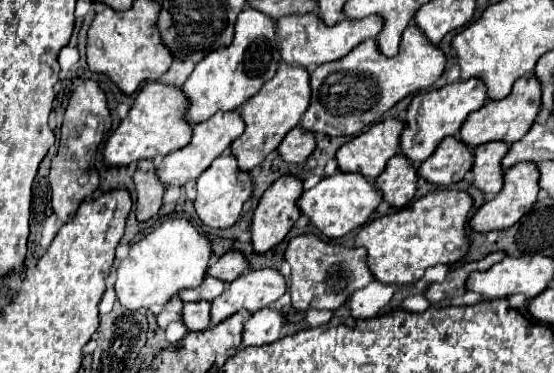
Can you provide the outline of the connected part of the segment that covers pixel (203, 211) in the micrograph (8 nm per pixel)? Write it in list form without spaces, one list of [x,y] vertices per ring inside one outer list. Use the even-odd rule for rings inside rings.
[[[221,155],[221,157],[217,157],[217,161],[213,161],[213,165],[209,165],[209,169],[205,169],[205,173],[201,173],[195,189],[197,189],[197,197],[195,197],[193,205],[195,205],[199,219],[207,227],[227,229],[227,227],[235,225],[235,221],[239,219],[239,215],[243,211],[243,203],[251,197],[253,181],[251,181],[249,173],[245,173],[237,167],[237,159],[233,159],[233,155]]]

